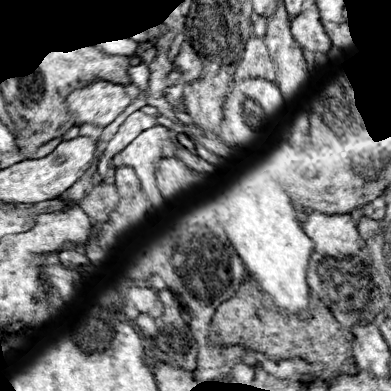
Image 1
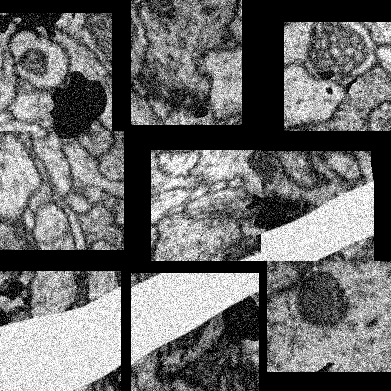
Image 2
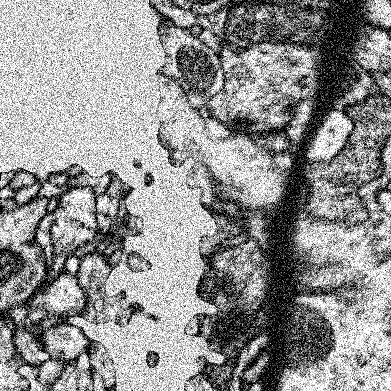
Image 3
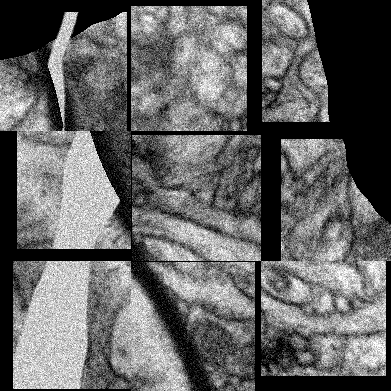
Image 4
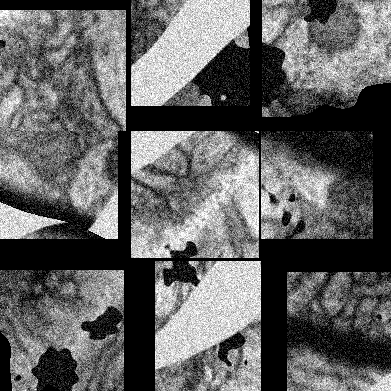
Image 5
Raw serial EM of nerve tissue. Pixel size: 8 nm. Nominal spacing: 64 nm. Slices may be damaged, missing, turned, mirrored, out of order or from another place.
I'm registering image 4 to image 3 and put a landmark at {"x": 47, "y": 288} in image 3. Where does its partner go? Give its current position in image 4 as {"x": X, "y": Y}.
{"x": 291, "y": 63}

